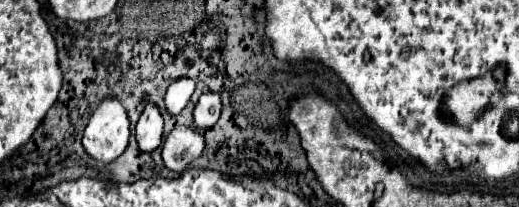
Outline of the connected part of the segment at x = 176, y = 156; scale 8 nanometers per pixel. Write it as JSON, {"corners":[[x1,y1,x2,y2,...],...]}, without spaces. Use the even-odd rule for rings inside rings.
{"corners":[[177,125,163,143,165,167,173,173,183,173,189,163,201,157,205,139,199,131]]}

